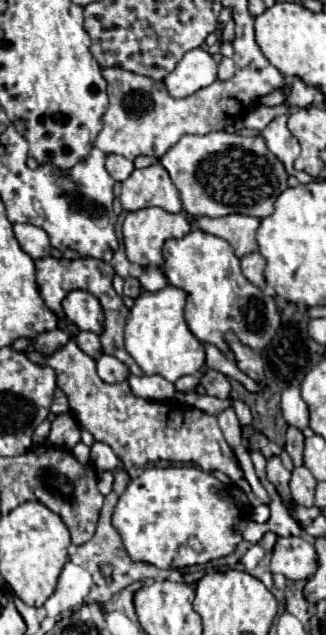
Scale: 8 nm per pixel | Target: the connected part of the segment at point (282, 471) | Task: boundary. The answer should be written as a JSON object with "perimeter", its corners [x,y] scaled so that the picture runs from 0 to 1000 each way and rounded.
{"perimeter":[[[840,717],[822,723],[822,732],[816,732],[816,745],[822,745],[822,754],[840,761],[840,767],[853,770],[865,789],[896,789],[890,783],[890,770],[883,770],[883,757],[890,757],[890,742],[865,732],[859,720]]]}

